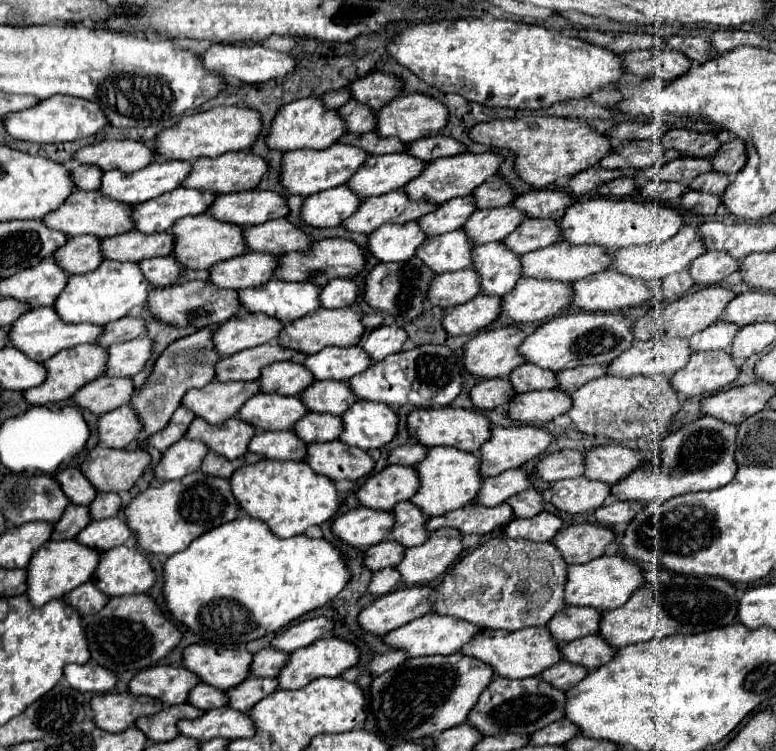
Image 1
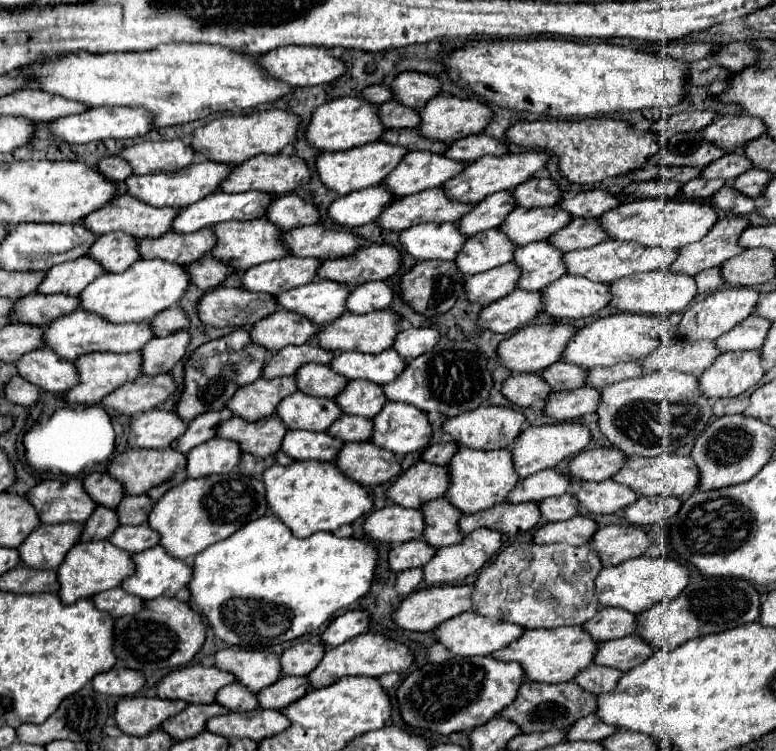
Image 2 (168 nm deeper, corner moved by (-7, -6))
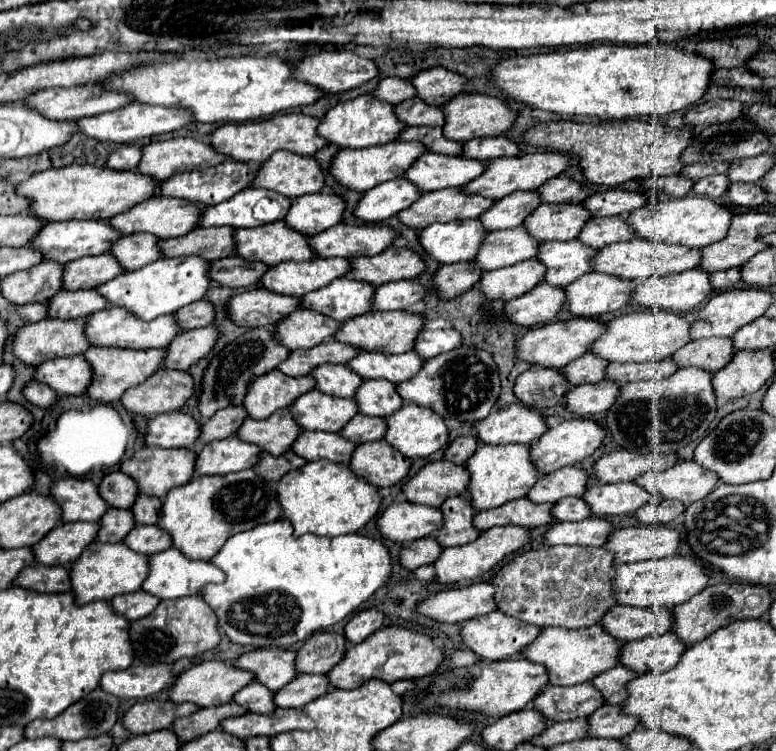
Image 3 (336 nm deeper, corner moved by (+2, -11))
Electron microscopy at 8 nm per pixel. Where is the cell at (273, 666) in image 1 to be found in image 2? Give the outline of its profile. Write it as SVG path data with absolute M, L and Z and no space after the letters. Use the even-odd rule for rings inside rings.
M317 641L317 643L297 643L293 647L289 647L283 655L281 655L281 667L285 675L309 675L309 673L295 673L295 671L313 671L313 667L317 667L317 663L323 659L327 647Z

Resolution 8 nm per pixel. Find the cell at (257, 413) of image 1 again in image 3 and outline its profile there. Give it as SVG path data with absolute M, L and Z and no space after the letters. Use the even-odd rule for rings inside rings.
M310 390L308 394L292 402L290 414L302 430L336 432L336 426L344 426L358 410L354 400L324 396L322 392Z

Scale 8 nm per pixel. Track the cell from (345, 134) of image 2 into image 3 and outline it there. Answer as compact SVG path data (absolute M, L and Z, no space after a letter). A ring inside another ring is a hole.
M370 94L358 96L354 100L346 100L330 108L324 118L320 120L318 134L324 138L328 144L334 144L338 148L368 148L368 146L378 146L378 144L388 144L396 140L396 132L404 128L388 102L380 102Z

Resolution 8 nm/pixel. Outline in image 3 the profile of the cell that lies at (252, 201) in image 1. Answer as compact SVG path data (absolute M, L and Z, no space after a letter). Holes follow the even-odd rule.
M306 194L294 198L288 214L284 218L286 226L304 234L312 236L320 230L326 230L342 220L344 214L344 200L336 194Z

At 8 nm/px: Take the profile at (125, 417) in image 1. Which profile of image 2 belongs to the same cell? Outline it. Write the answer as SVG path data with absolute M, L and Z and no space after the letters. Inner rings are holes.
M151 409L133 417L129 445L165 449L187 431L187 423L173 411Z

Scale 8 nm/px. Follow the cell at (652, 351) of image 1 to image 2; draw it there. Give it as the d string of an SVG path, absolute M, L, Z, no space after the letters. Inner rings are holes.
M679 341L671 347L657 347L639 363L647 371L677 369L699 377L709 365L713 365L713 359L717 359L717 355L721 355L721 351L717 351L715 341Z

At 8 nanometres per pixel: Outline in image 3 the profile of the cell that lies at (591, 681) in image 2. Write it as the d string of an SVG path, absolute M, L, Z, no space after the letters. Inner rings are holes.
M618 664L618 666L598 674L596 678L592 678L590 684L600 690L606 704L622 704L626 700L626 684L634 676L636 674L628 672L628 668L620 668L620 664Z

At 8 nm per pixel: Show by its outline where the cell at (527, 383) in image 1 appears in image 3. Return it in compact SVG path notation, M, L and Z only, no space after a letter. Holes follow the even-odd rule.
M588 352L566 364L560 372L570 386L598 382L600 378L604 378L604 360L596 360L596 356L590 356Z

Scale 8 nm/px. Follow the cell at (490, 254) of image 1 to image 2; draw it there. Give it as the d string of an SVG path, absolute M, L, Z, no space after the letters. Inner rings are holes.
M537 241L515 249L515 263L521 267L519 287L525 291L541 291L557 277L565 275L563 251L549 241Z

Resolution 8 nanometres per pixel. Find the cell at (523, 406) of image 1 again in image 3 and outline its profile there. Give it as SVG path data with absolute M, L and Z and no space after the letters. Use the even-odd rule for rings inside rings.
M600 380L596 384L574 386L566 392L564 408L576 416L594 416L606 412L618 396L618 384L608 384L608 380Z

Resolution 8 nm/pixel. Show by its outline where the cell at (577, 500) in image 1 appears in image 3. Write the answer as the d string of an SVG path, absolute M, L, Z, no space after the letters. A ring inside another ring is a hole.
M616 482L592 486L582 494L582 500L588 504L594 516L614 516L614 514L632 514L636 508L652 500L652 494L634 482Z

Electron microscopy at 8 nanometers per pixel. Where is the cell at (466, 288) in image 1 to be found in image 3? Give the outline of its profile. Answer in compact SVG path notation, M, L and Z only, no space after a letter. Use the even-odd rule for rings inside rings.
M526 260L516 266L498 268L480 276L478 288L486 300L512 300L532 290L544 274L544 266L538 260Z

